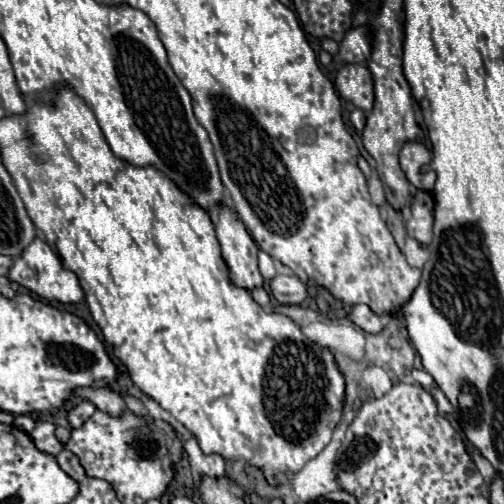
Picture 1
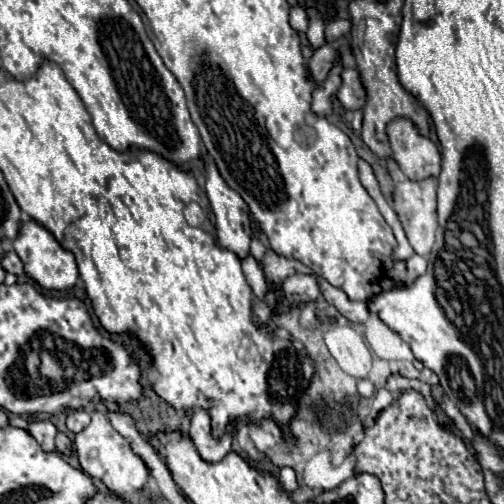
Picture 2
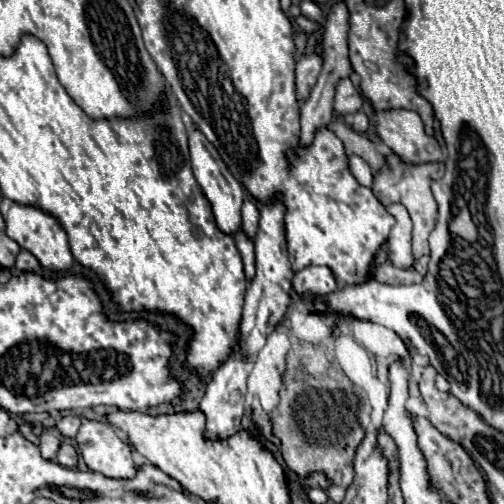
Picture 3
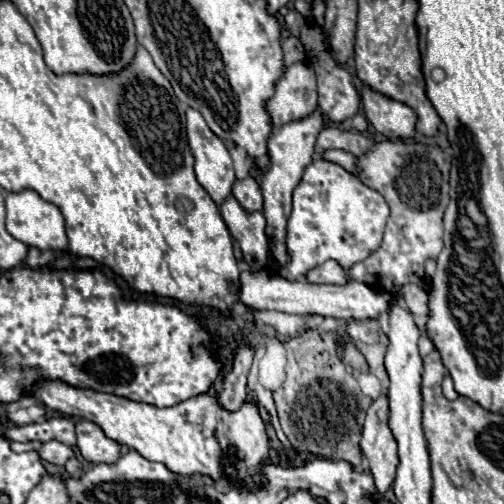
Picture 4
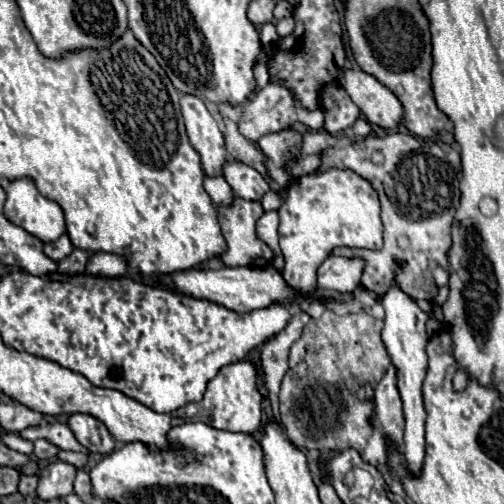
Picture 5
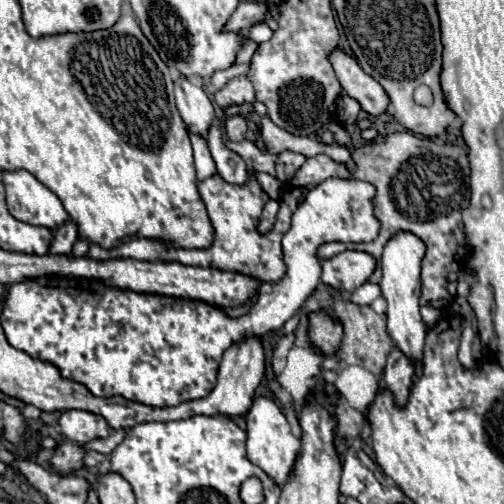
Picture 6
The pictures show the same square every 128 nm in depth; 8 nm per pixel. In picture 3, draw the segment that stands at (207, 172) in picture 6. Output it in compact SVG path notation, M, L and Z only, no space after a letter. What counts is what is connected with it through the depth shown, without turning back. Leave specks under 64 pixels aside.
M238 230L234 234L234 240L236 240L236 246L242 254L242 260L244 260L244 272L246 272L246 278L252 280L254 274L256 274L256 264L254 264L254 242L252 238L246 236L244 230Z

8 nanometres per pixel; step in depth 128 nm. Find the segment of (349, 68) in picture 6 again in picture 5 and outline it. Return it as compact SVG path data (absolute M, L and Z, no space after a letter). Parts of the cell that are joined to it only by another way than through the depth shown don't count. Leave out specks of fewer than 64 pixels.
M344 70L342 88L348 92L352 102L362 110L370 124L382 128L394 128L402 122L402 104L400 100L374 76L362 70Z

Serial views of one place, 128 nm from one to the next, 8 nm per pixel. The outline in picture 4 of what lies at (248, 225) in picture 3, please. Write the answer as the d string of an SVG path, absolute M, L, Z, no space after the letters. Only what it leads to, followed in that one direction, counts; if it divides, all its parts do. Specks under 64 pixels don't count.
M248 176L244 180L234 182L232 186L232 196L236 196L236 200L242 204L242 208L246 208L248 212L256 212L262 210L262 192L260 192L260 184L256 182L256 178Z

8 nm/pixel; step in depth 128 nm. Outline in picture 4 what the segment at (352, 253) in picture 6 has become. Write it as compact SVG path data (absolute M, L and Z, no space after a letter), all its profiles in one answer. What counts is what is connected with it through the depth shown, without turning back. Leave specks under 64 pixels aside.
M328 260L316 266L314 270L310 270L306 274L306 280L312 284L346 284L348 276L346 270L336 260Z

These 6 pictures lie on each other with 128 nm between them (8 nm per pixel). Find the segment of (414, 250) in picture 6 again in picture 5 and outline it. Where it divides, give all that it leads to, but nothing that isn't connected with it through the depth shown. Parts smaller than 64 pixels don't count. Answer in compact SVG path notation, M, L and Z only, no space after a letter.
M390 284L390 288L386 290L386 294L382 296L382 304L386 310L386 318L384 318L384 330L382 330L382 342L392 358L392 364L396 364L398 368L398 390L402 394L404 400L404 418L406 418L406 428L404 428L404 460L408 464L408 470L418 474L422 468L422 460L424 460L424 420L426 420L426 412L424 412L424 400L422 400L422 380L426 376L426 368L428 368L428 356L426 356L426 342L428 342L428 334L426 334L426 322L428 322L428 314L424 314L416 300L410 298L408 294L404 294L398 284Z

